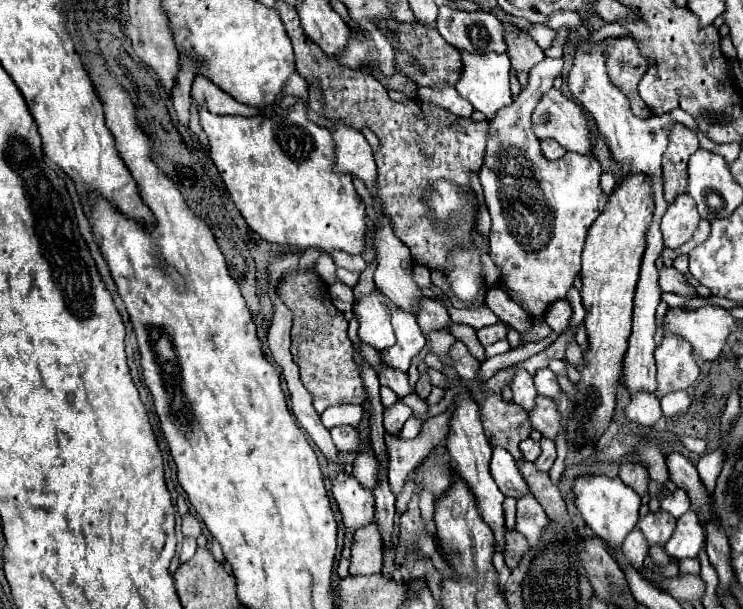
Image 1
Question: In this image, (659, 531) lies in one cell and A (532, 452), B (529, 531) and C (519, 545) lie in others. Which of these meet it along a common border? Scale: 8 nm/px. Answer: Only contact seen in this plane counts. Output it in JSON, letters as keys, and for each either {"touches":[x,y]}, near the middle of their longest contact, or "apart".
{"A":"apart","B":"apart","C":"apart"}

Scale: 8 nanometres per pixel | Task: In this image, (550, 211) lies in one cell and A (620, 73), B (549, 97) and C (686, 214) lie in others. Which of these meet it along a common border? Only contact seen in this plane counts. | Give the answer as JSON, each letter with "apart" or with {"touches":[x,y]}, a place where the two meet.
{"A":"apart","B":{"touches":[533,128]},"C":"apart"}

